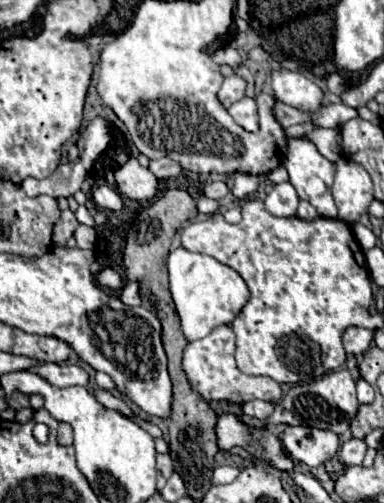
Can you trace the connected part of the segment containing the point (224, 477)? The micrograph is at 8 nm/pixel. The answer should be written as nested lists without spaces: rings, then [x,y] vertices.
[[[231,466],[216,467],[213,470],[213,484],[231,484],[237,476],[239,469]]]

